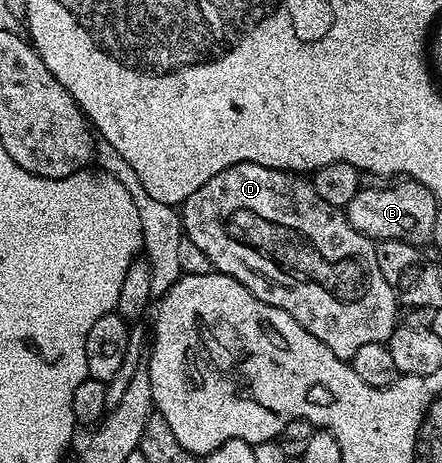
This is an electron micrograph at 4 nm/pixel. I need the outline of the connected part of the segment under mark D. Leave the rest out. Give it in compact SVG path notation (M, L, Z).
M251 161L236 163L232 167L220 171L220 175L212 175L212 179L208 179L208 183L204 183L204 187L200 187L200 191L188 195L188 199L180 206L180 214L185 240L189 244L191 241L214 264L211 266L217 272L228 275L239 281L244 287L248 287L248 291L252 291L252 295L256 295L256 299L260 299L272 307L280 307L280 311L288 311L288 315L292 315L292 319L296 319L296 323L300 323L300 327L304 327L312 335L316 335L316 339L320 339L320 343L324 343L324 347L328 347L332 351L332 355L336 355L342 361L350 361L356 355L356 351L368 343L389 342L394 326L400 321L400 313L398 317L400 297L396 290L385 281L384 274L381 273L380 267L376 263L375 242L371 241L369 237L365 237L360 231L356 231L356 227L352 227L352 223L343 210L324 203L324 199L320 199L320 195L316 195L313 184L305 176L285 169L269 169Z

